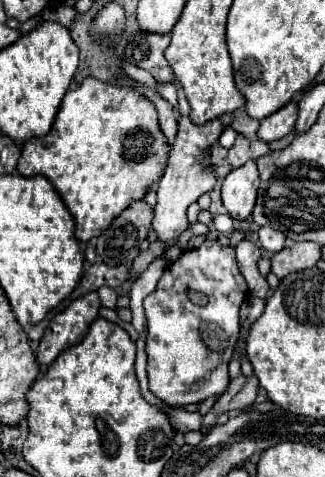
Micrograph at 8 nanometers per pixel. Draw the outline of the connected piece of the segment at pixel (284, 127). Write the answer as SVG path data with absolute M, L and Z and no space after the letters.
M291 100L281 110L277 110L271 116L267 116L265 120L261 120L261 128L259 128L257 136L261 140L265 140L265 142L279 140L279 138L287 136L293 130L295 120L297 120L297 102Z

